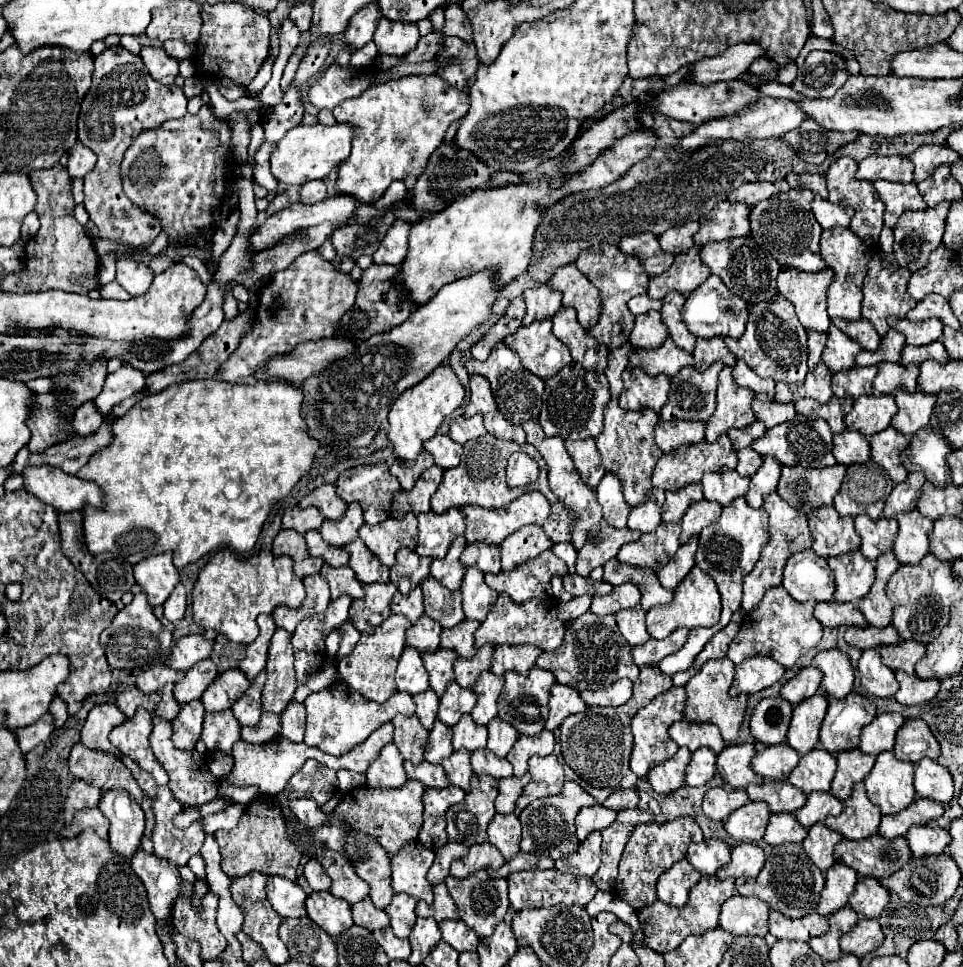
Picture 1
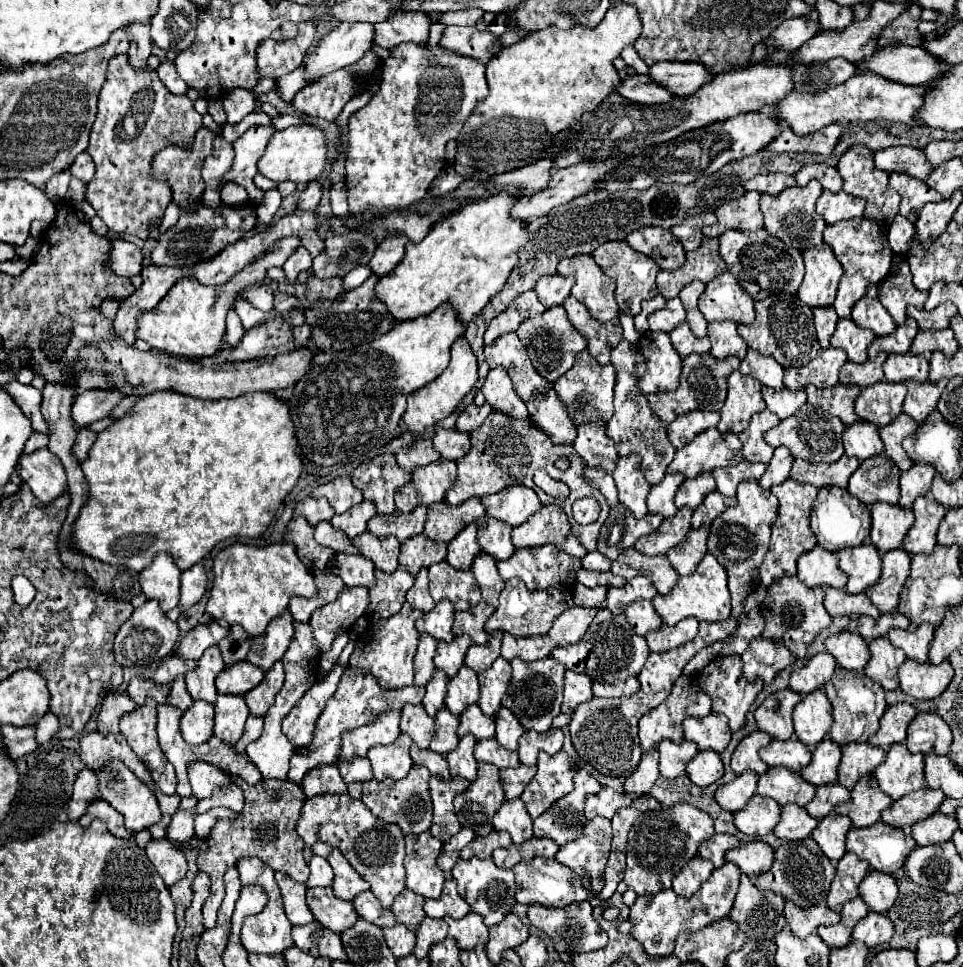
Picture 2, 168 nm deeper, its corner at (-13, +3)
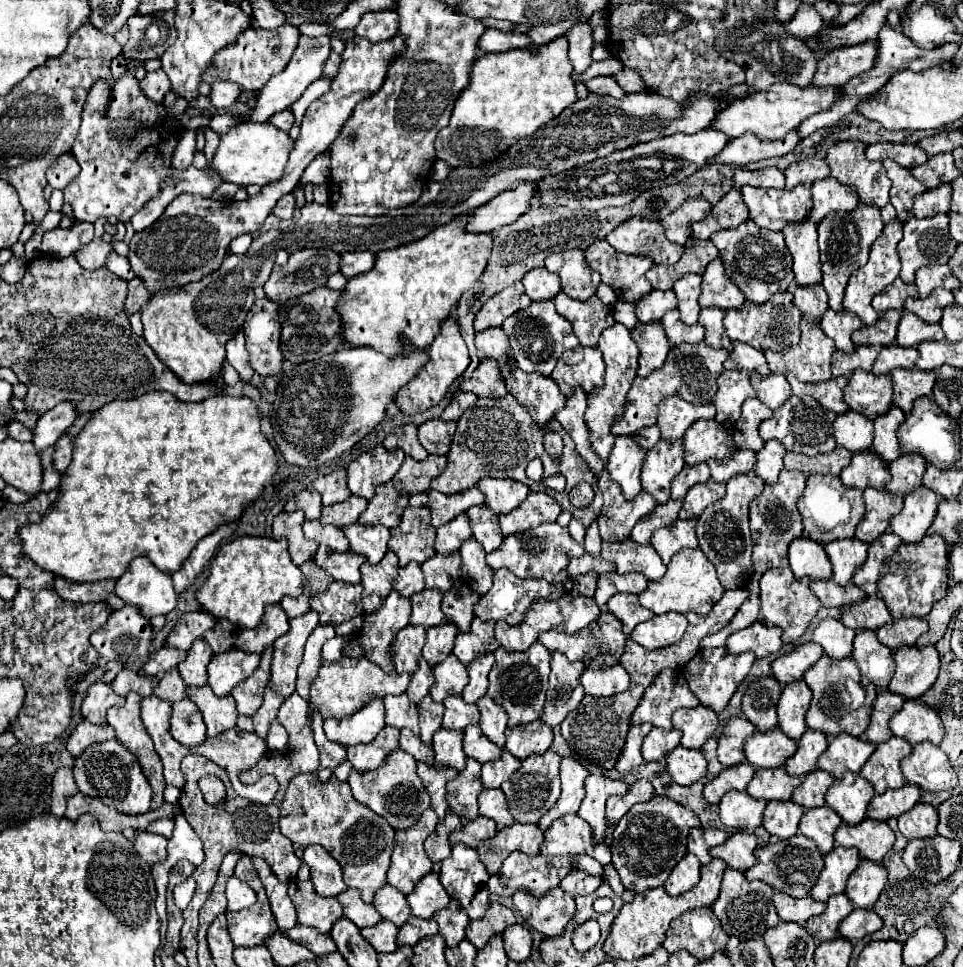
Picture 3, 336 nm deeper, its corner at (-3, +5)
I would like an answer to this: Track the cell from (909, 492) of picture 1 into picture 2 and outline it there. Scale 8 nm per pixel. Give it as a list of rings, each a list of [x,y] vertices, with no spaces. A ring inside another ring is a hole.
[[[914,463],[900,475],[900,507],[912,507],[914,499],[930,493],[930,485],[936,471],[926,463]]]

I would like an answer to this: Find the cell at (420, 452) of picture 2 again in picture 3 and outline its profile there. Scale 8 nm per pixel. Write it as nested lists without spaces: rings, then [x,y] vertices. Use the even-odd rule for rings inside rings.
[[[408,423],[402,427],[396,427],[384,441],[386,449],[402,449],[412,459],[424,459],[428,457],[428,451],[420,445],[416,437],[416,425]]]

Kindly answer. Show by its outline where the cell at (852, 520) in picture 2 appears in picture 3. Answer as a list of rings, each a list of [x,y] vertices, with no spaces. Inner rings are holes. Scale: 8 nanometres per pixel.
[[[812,475],[806,481],[804,493],[798,497],[798,511],[802,515],[804,525],[802,537],[812,539],[816,543],[830,543],[854,537],[856,525],[864,517],[864,501],[858,489],[844,489],[844,485],[840,485],[840,477]]]

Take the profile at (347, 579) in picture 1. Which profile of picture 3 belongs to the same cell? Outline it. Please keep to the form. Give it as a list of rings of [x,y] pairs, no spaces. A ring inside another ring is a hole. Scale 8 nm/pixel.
[[[320,545],[314,557],[316,565],[322,567],[324,571],[328,571],[336,581],[344,581],[344,583],[360,583],[360,565],[366,561],[360,555],[354,555],[350,551],[346,553],[338,553],[330,547]]]

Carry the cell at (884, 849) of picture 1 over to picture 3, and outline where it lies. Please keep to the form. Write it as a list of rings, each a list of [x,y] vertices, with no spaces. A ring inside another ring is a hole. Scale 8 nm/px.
[[[864,819],[854,827],[842,823],[834,833],[834,841],[842,847],[856,847],[860,851],[860,857],[880,865],[884,855],[894,847],[894,833],[884,821]]]

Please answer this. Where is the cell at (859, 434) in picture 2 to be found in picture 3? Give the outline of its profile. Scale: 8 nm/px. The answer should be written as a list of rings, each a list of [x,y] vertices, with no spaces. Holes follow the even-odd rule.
[[[852,411],[838,415],[834,421],[834,437],[838,447],[844,447],[852,453],[868,451],[872,445],[872,421]]]

